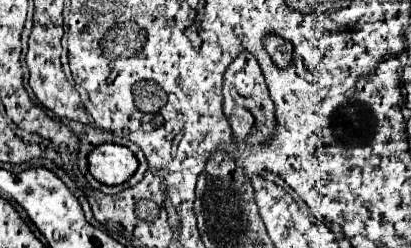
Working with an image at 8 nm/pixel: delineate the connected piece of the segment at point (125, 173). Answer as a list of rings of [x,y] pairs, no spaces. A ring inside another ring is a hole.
[[[103,143],[87,155],[89,173],[103,185],[125,183],[139,167],[137,157],[123,145]]]

